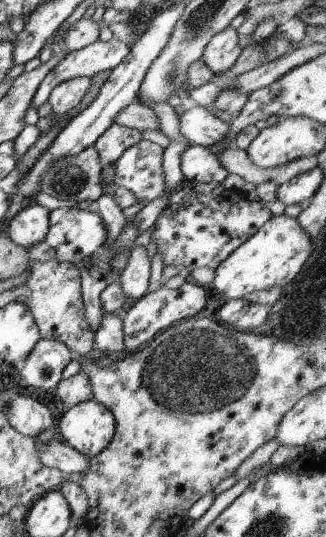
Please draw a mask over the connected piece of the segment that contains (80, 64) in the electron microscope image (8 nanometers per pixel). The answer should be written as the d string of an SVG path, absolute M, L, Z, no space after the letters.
M111 37L107 42L97 39L89 46L69 51L69 54L41 80L41 84L33 94L30 106L37 110L42 104L48 102L53 87L67 79L92 77L97 72L113 70L123 62L129 49L125 43Z

